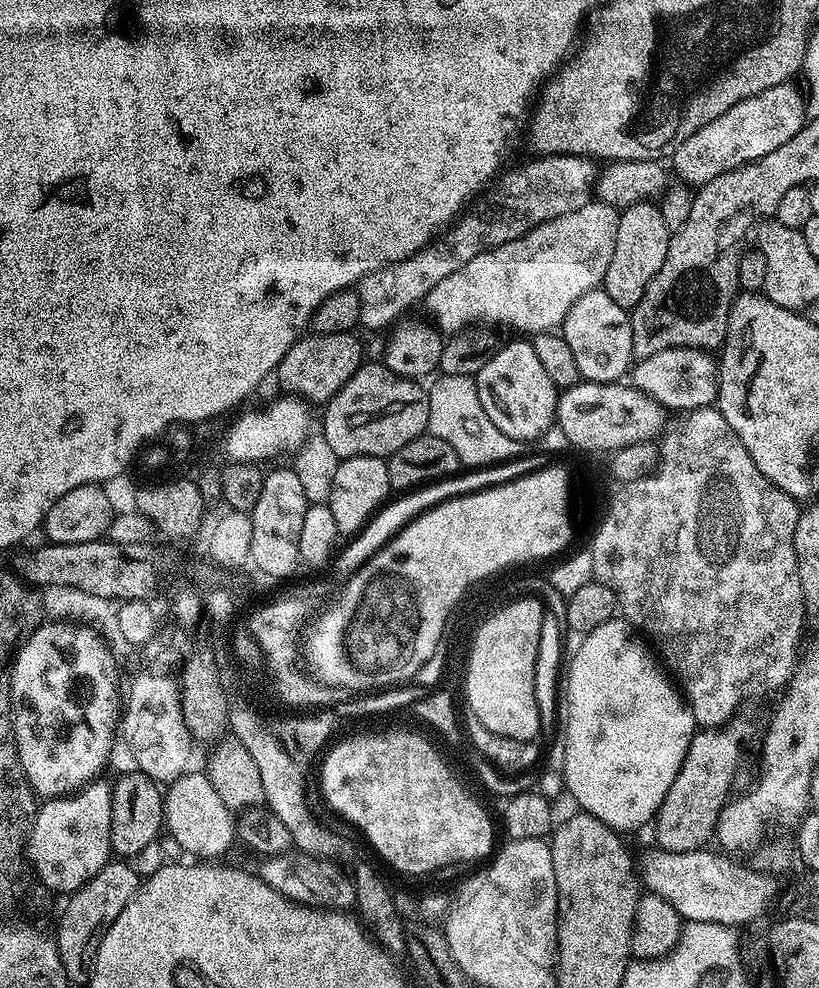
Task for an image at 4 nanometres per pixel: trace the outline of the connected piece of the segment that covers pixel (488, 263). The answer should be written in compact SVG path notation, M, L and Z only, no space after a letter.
M599 198L592 203L574 210L570 214L555 216L545 224L531 228L517 240L508 240L502 246L486 250L462 270L454 270L450 278L442 278L422 302L430 315L436 319L435 327L444 334L464 334L471 324L497 324L500 328L513 328L516 334L535 334L559 329L566 314L582 294L601 287L604 275L610 267L610 257L614 255L614 238L618 238L620 212L604 204Z

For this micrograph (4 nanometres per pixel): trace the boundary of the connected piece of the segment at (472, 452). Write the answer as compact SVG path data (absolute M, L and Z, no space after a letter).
M441 375L439 379L433 379L432 388L430 384L427 389L430 402L428 432L449 444L454 454L458 454L461 465L469 469L487 468L489 464L499 464L519 457L525 451L525 441L502 434L502 430L498 430L498 426L486 418L486 410L482 410L473 377Z

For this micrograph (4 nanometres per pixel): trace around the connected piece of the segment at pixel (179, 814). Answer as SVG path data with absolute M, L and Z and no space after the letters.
M203 771L186 773L169 783L164 797L164 822L166 832L176 839L176 844L192 858L216 858L235 841L238 836L238 824L234 813L218 798L218 790L208 781Z

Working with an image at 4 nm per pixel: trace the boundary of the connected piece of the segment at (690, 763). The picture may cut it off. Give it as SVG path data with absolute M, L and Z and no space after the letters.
M736 714L717 728L700 728L692 737L686 758L678 770L678 778L666 790L666 798L654 817L655 847L661 852L686 854L699 852L707 840L713 839L716 823L733 791L736 771L740 768L740 748L758 736L756 724L742 714Z

